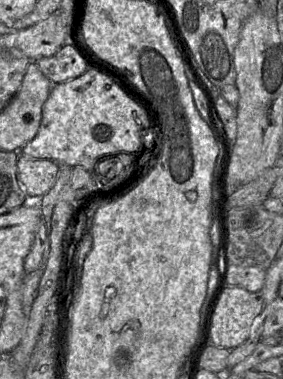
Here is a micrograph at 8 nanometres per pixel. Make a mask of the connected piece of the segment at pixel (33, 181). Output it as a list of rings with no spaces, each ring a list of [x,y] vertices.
[[[19,155],[18,180],[28,196],[44,196],[55,184],[59,165],[49,159]]]

